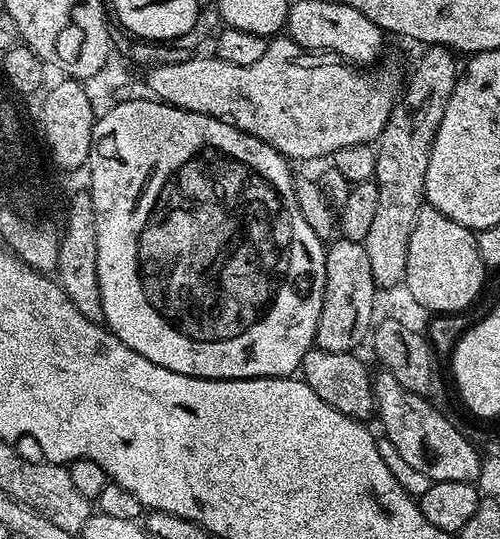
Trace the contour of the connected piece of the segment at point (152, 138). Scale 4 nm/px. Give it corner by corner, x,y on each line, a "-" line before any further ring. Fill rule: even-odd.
151,100
152,102
122,102
117,101
112,110
97,117
96,124
92,128
92,143
86,163
88,178
92,181
90,193
93,202
93,214
96,217
96,274
98,288
101,290
102,312
107,329
115,334
122,344
126,344
134,352
146,356
154,364
162,368
170,368
170,372
185,374
191,378
215,378
217,380
231,380
234,378
287,378
295,375
301,369
304,357
308,351
313,349
316,340
316,329
318,328
319,317
322,313
323,292
326,284
326,260
325,243
320,241
318,236
314,236
314,231
306,220
302,220
302,212
298,208
296,199
296,178
294,170
290,167
289,159
279,154
269,142
258,140
250,136
244,130
239,130
237,126
230,122
223,122
217,118
211,118
208,114
195,114
189,110
180,110
176,106
169,106
167,102

